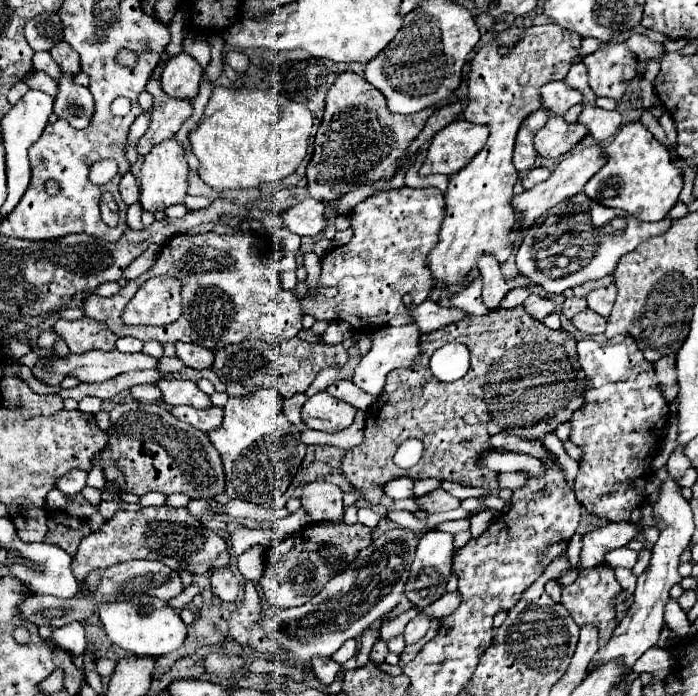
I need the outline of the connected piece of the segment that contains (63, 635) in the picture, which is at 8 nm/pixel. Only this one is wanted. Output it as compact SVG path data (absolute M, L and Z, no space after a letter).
M67 624L57 628L51 636L51 642L65 648L71 654L83 654L85 650L85 630L81 624Z

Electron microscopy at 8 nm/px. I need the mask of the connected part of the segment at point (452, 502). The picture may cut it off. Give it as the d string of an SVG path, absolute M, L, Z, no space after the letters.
M435 488L431 490L429 494L417 498L417 506L419 510L425 510L429 514L435 514L435 512L447 512L447 510L453 510L453 508L459 508L461 500L453 498L451 494L447 494L443 488Z

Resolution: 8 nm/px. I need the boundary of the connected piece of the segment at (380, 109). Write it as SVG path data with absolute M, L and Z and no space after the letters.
M343 72L337 76L335 84L329 88L325 98L325 116L315 136L315 154L307 166L307 192L315 200L337 200L351 192L355 186L371 184L379 180L393 180L397 172L397 160L401 166L409 156L409 144L421 134L429 116L435 114L433 108L403 116L387 110L387 100L383 92L371 86L363 76L355 72Z

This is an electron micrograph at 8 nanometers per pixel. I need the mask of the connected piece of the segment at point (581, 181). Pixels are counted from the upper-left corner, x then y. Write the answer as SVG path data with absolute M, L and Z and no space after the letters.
M595 144L591 148L585 148L585 150L579 150L579 152L573 152L571 156L563 158L559 162L559 166L555 168L555 172L551 174L549 180L537 184L535 188L519 194L519 196L513 196L511 200L511 206L513 210L519 214L519 222L521 222L521 228L531 228L543 214L547 214L553 206L557 206L559 202L579 194L583 190L583 186L589 182L591 176L595 176L599 172L599 168L605 164L605 158L601 156L603 154L603 148L601 144Z

